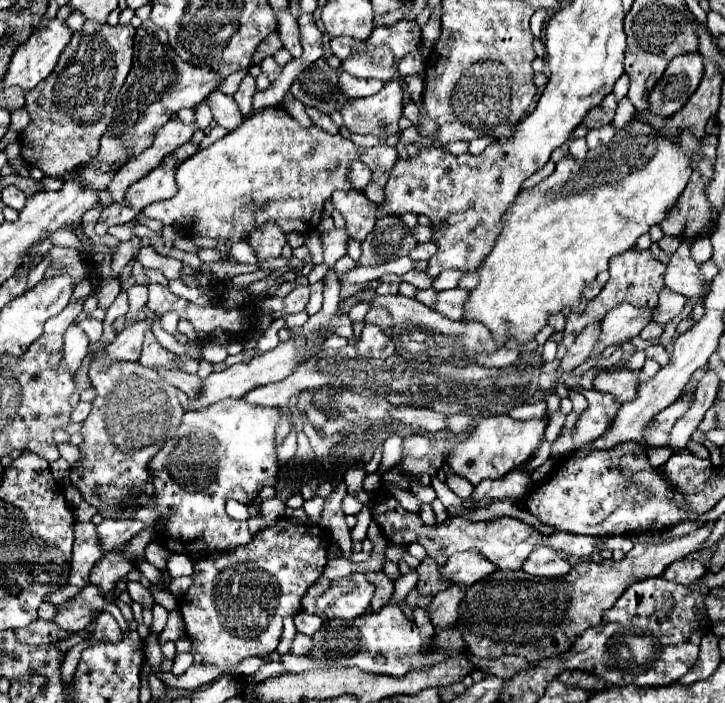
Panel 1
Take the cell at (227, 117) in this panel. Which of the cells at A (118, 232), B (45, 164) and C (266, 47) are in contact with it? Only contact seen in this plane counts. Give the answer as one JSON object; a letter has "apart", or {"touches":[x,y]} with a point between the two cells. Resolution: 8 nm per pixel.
{"A":"apart","B":"apart","C":"apart"}

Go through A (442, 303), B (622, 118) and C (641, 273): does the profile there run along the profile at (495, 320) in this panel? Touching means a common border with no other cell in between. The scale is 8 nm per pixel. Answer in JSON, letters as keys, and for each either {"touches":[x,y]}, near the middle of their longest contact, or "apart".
{"A":{"touches":[464,305]},"B":{"touches":[625,127]},"C":{"touches":[617,254]}}

